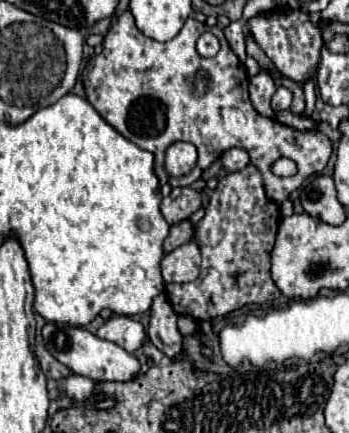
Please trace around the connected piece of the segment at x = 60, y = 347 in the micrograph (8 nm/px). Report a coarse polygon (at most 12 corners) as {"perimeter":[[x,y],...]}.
{"perimeter":[[48,323],[46,349],[72,373],[130,381],[140,361],[94,333]]}

